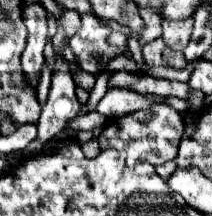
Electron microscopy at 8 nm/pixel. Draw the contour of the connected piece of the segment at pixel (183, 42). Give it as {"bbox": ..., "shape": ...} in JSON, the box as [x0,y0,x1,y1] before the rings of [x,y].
{"bbox":[162,19,194,51],"shape":[[[194,19],[188,21],[162,21],[162,39],[170,49],[184,51],[190,41]]]}

